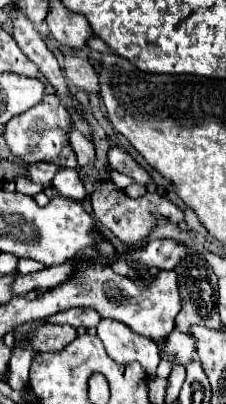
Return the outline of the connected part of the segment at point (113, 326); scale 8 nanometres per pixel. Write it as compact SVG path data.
M104 318L98 324L98 338L102 340L108 356L116 360L118 364L138 362L142 364L148 378L156 376L160 352L158 352L158 346L150 338L138 336L126 324L118 320L110 320L110 318Z

